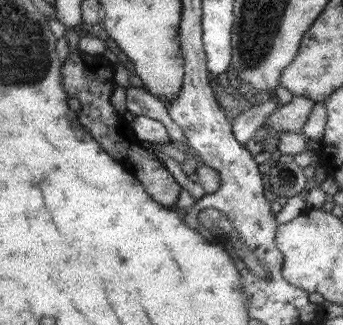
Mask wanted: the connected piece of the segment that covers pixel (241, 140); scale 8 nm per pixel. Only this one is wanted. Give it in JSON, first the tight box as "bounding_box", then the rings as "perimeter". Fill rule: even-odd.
{"bounding_box":[231,97,278,145],"perimeter":[[[266,97],[263,98],[263,103],[252,106],[248,111],[234,118],[231,122],[231,129],[238,144],[245,145],[253,138],[264,125],[265,117],[277,107],[278,102],[275,97]]]}

